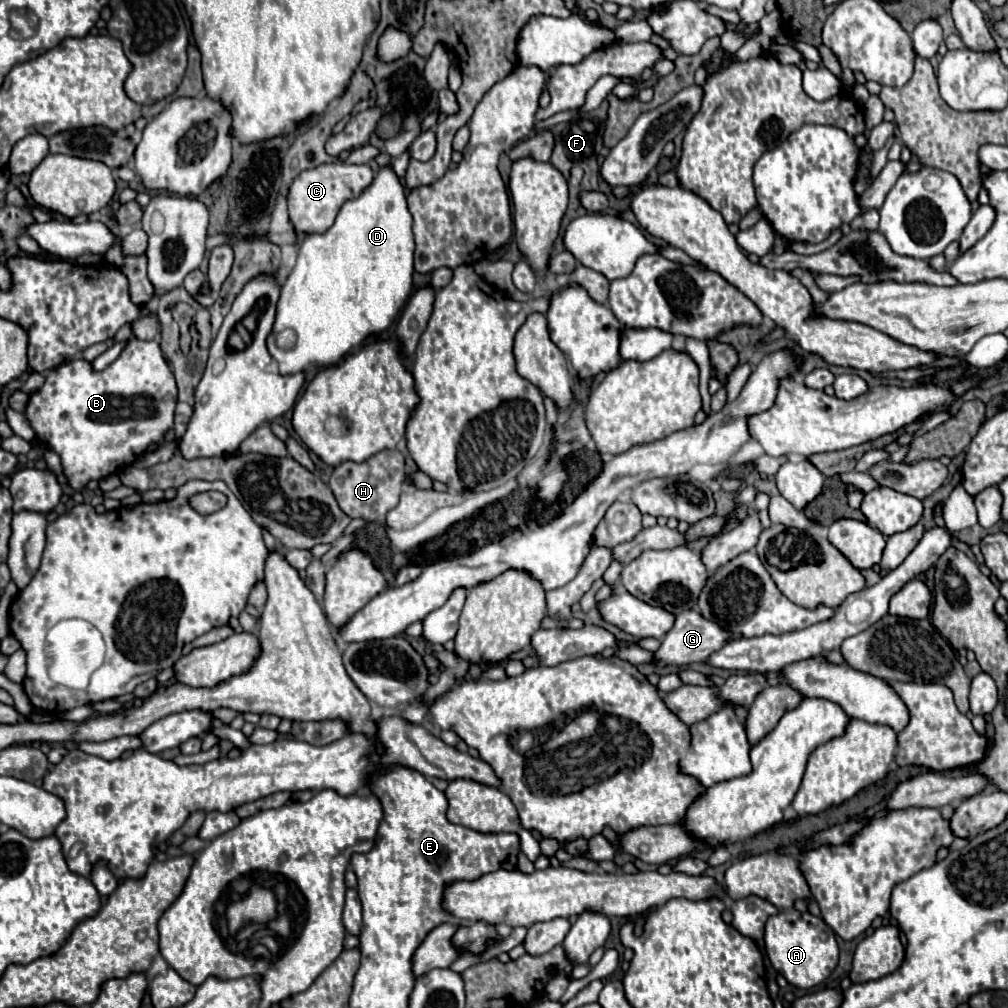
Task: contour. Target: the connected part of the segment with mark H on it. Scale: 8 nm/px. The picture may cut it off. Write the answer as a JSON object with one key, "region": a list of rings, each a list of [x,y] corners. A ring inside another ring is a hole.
{"region":[[[382,450],[366,462],[342,462],[340,466],[336,466],[330,476],[330,488],[346,516],[350,516],[352,520],[360,518],[366,522],[376,522],[382,520],[386,512],[390,512],[398,504],[402,492],[400,488],[406,476],[404,468],[404,456],[398,450]]]}

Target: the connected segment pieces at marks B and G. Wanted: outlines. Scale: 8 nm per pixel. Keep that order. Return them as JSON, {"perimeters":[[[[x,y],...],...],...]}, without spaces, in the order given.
{"perimeters":[[[[130,338],[118,360],[114,360],[102,372],[96,372],[92,362],[80,356],[60,366],[58,370],[48,372],[42,388],[28,396],[24,418],[36,432],[38,442],[60,456],[64,474],[68,476],[68,486],[82,490],[90,480],[102,480],[110,474],[116,474],[118,468],[130,466],[140,454],[146,452],[152,442],[160,442],[164,434],[174,426],[174,408],[178,400],[176,396],[176,380],[164,360],[158,342]]],[[[688,610],[676,616],[672,630],[664,636],[662,646],[656,652],[656,664],[658,666],[686,666],[692,662],[704,662],[712,652],[716,652],[730,640],[732,640],[732,634],[728,630],[722,630],[722,626],[718,626],[716,622],[702,618],[702,614],[698,614],[696,610]]]]}

